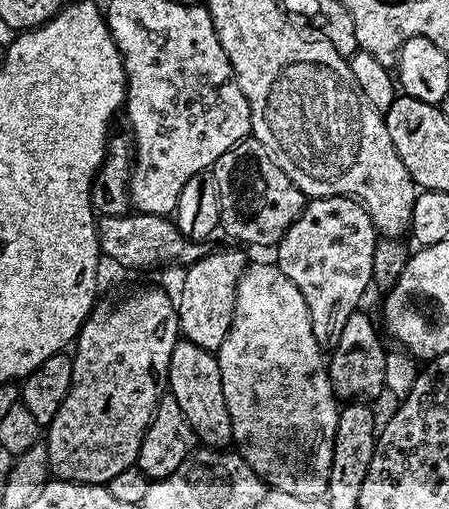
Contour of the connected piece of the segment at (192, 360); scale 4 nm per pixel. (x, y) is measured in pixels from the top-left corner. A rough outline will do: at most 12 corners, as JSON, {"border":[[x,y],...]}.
{"border":[[181,338],[169,395],[196,441],[233,437],[216,353]]}

